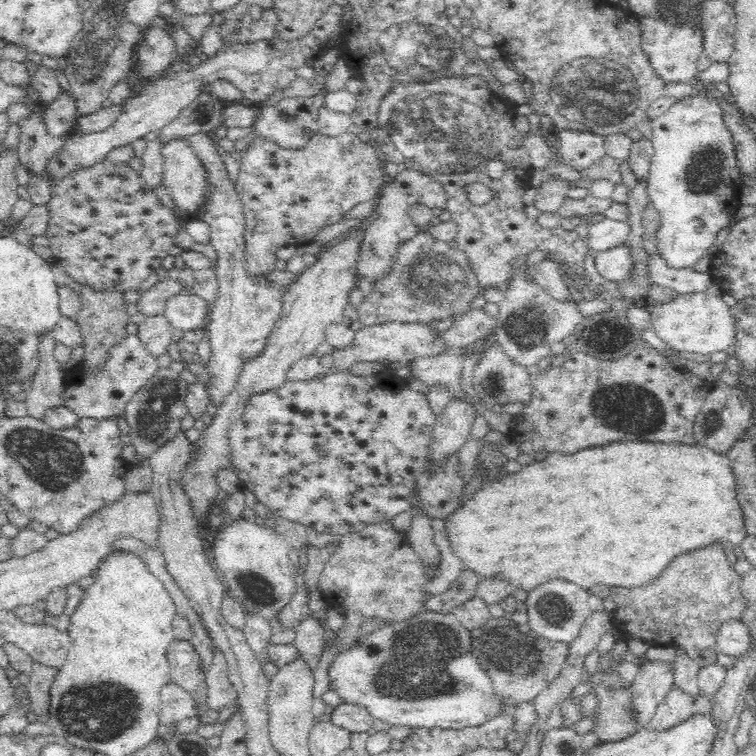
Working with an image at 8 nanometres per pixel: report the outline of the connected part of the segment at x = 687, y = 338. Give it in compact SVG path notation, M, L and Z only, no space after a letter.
M715 289L680 294L666 304L653 303L649 307L656 336L666 342L670 349L710 356L712 352L726 351L735 344L736 317L732 315L731 306Z

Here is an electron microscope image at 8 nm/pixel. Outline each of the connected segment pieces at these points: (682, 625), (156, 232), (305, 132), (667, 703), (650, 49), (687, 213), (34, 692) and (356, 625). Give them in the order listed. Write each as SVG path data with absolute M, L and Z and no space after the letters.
M716 540L708 546L688 550L684 554L678 554L660 574L658 578L652 578L648 584L640 586L612 586L609 596L617 604L617 609L613 612L615 626L624 632L625 638L634 637L649 642L650 644L664 645L680 644L688 656L700 666L714 663L717 650L717 632L719 626L725 620L734 617L741 618L741 610L747 603L739 589L741 575L734 568L726 557L728 547L724 542Z
M109 154L104 155L102 158L90 163L89 165L74 165L71 169L67 170L64 176L60 178L50 179L49 186L49 199L45 204L49 217L45 226L45 236L50 242L49 248L52 254L58 258L57 263L64 268L64 272L70 276L71 280L77 282L80 287L92 288L98 292L110 292L112 290L120 293L128 292L128 290L136 291L142 282L150 276L150 274L162 275L164 257L176 251L174 238L183 228L186 218L172 206L166 206L164 202L158 197L154 185L150 185L147 180L143 178L140 171L134 170L128 163L116 162L110 158Z
M283 96L278 102L262 102L255 108L255 117L250 126L253 135L271 140L281 147L300 149L319 130L318 117L323 108L324 96Z
M675 685L661 700L651 716L648 727L654 731L667 731L688 720L693 714L693 698Z
M646 17L643 22L641 49L648 59L649 68L659 78L662 87L672 84L687 84L697 73L697 58L702 54L702 38L700 31L694 27L674 27L672 23L664 23Z
M703 94L676 101L664 114L651 120L653 153L649 162L647 193L653 204L660 225L655 234L656 252L664 259L668 268L693 267L698 259L708 254L716 234L734 216L738 207L738 190L743 182L743 170L738 167L730 131L722 120L720 107L715 98L704 98Z
M34 661L26 684L29 704L26 706L42 720L49 709L49 686L56 676L57 669L41 662Z
M390 521L343 536L340 548L324 563L315 584L329 607L344 606L347 610L342 628L327 640L336 640L340 650L346 650L362 638L360 626L366 617L386 618L389 623L418 614L421 602L430 595L421 589L430 575Z

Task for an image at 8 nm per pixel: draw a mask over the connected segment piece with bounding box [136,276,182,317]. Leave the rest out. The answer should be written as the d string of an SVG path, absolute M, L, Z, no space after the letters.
M162 276L158 283L141 294L136 303L137 312L145 317L162 313L167 300L180 291L182 291L182 286L179 281Z

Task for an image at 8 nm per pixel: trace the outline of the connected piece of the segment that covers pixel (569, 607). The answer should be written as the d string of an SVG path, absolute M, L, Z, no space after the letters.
M548 582L544 586L538 586L536 590L528 593L524 602L529 617L528 624L544 638L569 644L579 635L580 629L592 612L588 597L587 589L573 582Z

